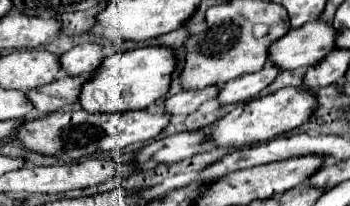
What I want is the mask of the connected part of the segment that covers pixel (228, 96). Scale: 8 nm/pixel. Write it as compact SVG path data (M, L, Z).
M266 62L266 66L260 72L254 74L246 74L240 76L238 80L230 80L226 84L222 84L218 88L218 96L216 102L220 106L228 106L228 104L238 104L238 102L248 102L252 98L258 96L260 90L264 90L270 82L274 82L274 78L280 74L280 70L272 64Z

